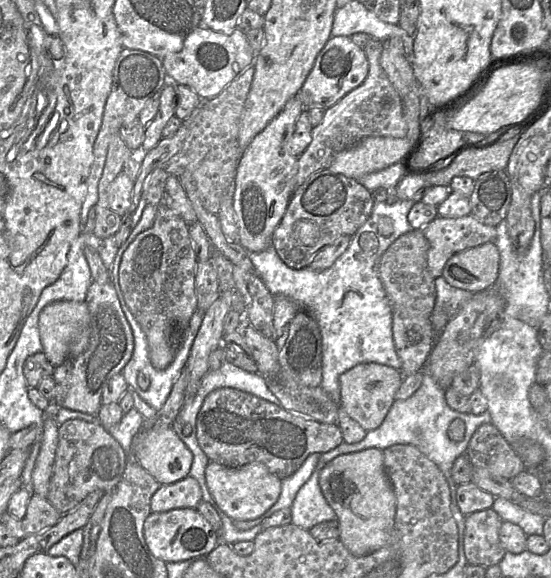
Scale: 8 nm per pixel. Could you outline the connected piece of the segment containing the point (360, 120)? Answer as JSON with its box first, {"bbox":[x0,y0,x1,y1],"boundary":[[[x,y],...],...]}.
{"bbox":[297,38,407,186],"boundary":[[[370,38],[363,48],[369,64],[366,79],[336,104],[326,108],[322,121],[313,127],[311,142],[297,158],[297,186],[300,186],[312,173],[328,169],[338,152],[366,137],[406,137],[407,126],[402,112],[402,98],[381,66],[382,50],[382,41]]]}

